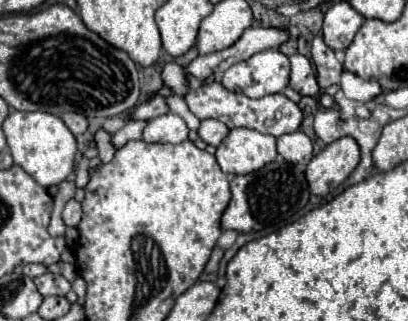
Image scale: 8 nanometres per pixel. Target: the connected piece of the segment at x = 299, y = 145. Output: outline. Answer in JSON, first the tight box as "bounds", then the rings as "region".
{"bounds":[277,130,313,164],"region":[[[301,130],[277,138],[277,152],[291,164],[307,164],[313,158],[313,144]]]}

